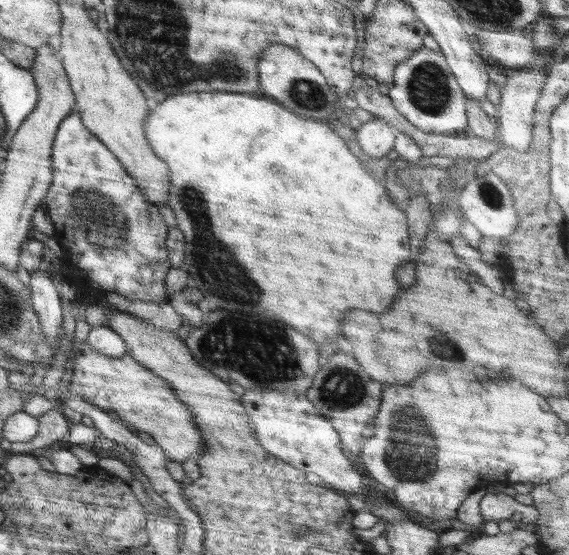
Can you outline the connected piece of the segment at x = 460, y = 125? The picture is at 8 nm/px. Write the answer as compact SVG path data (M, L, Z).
M423 46L404 62L398 63L394 69L394 83L387 96L394 107L422 131L444 134L467 132L465 95L440 50Z

